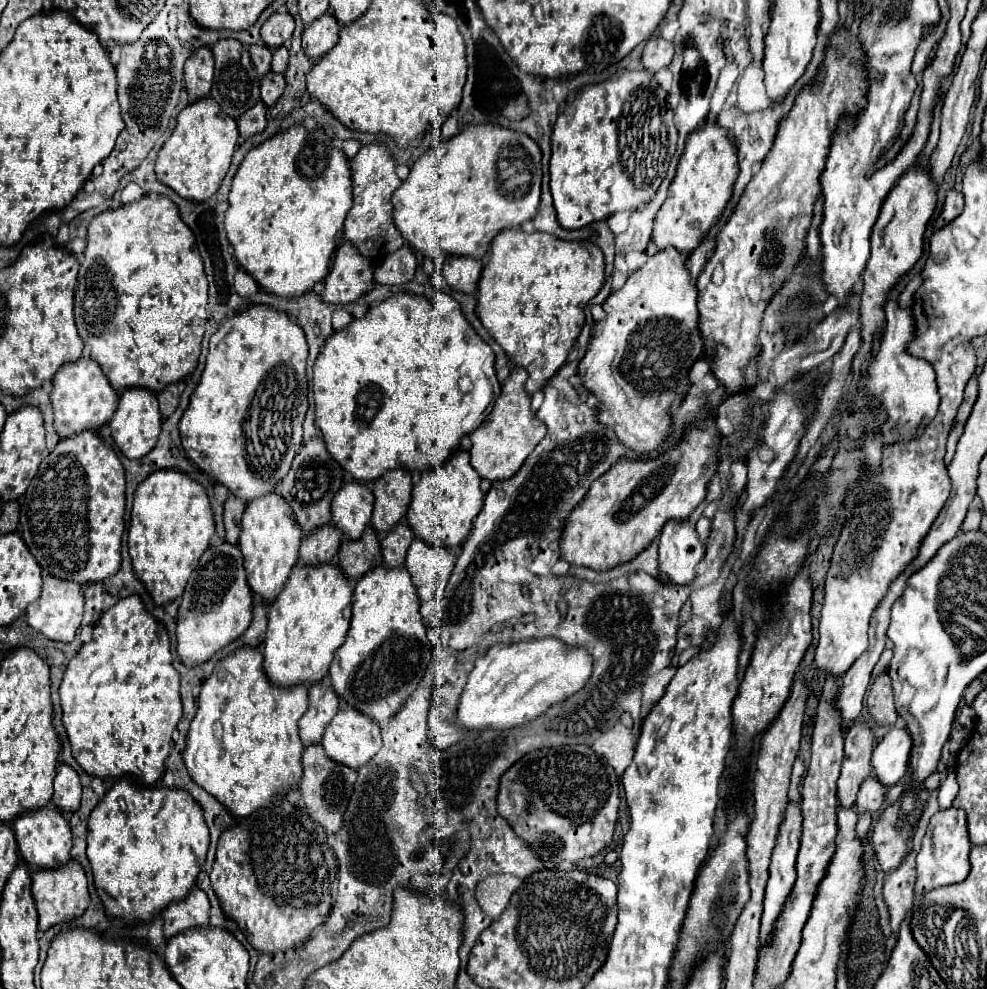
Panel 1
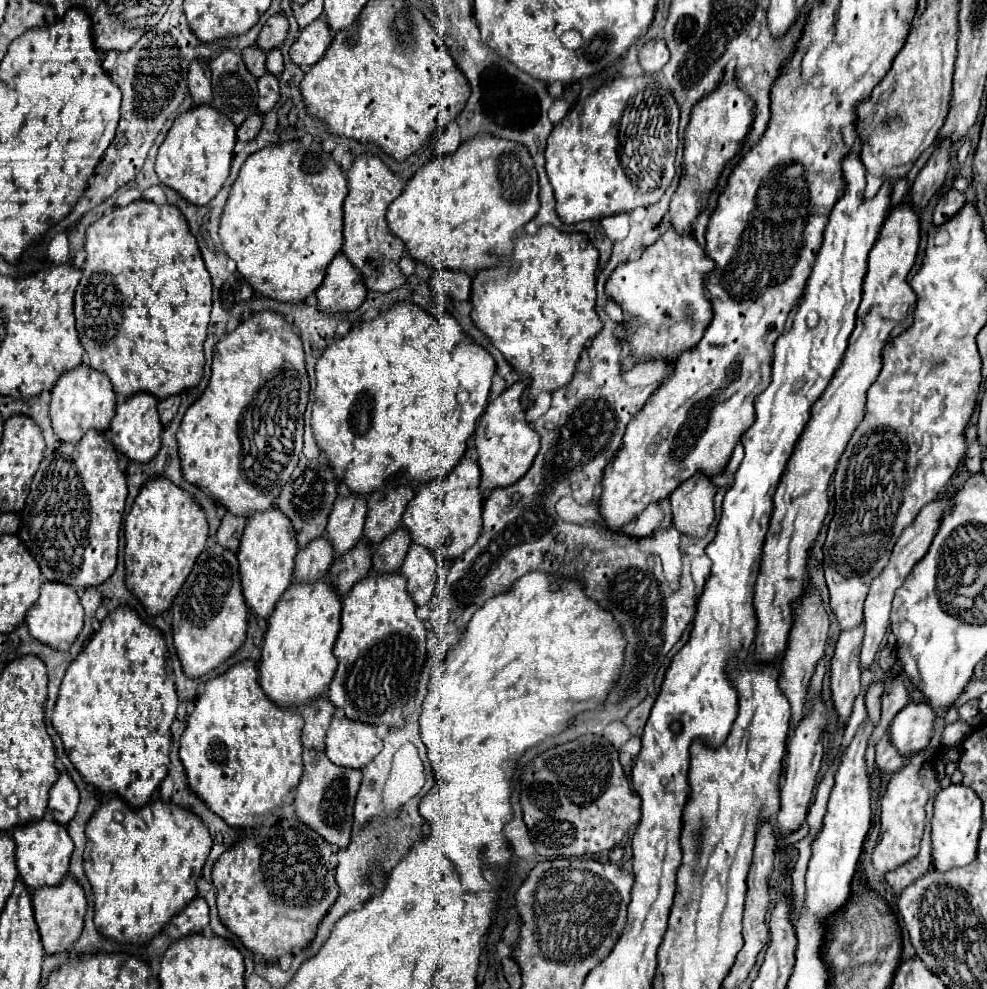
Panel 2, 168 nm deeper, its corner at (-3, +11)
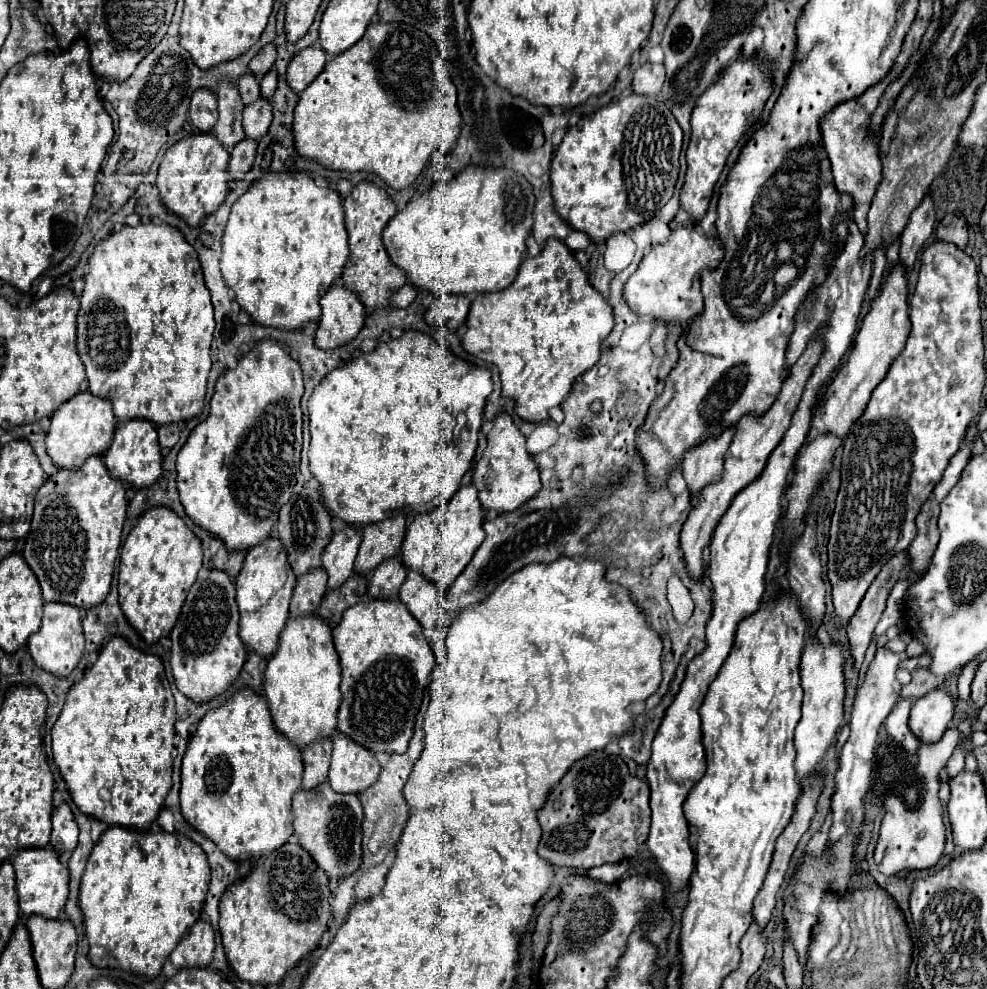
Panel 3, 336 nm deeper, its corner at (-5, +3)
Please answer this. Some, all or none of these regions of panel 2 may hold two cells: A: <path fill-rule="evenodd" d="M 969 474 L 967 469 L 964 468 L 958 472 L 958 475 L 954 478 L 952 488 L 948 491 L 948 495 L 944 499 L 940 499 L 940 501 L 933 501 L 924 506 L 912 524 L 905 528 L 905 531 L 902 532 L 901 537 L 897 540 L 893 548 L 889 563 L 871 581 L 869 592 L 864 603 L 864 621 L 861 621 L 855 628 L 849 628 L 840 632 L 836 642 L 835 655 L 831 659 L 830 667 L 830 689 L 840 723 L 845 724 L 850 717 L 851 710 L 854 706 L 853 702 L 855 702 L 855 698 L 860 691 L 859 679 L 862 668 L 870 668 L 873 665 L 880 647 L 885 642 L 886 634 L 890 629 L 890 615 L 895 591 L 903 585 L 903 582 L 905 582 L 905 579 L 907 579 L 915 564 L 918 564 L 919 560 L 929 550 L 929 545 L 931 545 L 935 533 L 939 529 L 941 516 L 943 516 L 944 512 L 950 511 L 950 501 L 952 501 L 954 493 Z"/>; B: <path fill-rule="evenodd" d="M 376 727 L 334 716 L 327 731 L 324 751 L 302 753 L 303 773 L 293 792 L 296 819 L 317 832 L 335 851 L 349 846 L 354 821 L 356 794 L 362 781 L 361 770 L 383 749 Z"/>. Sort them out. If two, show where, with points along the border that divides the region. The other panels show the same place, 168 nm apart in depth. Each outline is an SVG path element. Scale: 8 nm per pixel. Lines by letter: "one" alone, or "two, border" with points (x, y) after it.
A: two, border (864, 621), (863, 639), (859, 652), (859, 663), (862, 667)
B: two, border (324, 751), (323, 753), (337, 766), (360, 770)

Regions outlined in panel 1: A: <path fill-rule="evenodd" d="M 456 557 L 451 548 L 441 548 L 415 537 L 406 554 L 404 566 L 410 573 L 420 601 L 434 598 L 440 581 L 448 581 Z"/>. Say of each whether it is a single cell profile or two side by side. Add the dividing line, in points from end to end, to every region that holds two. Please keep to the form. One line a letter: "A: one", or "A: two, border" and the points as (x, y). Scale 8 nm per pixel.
A: one

